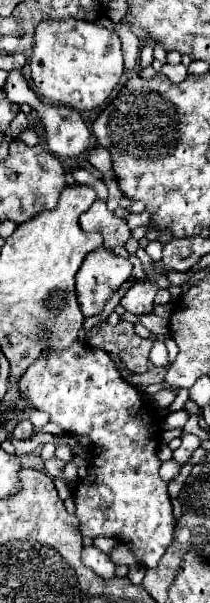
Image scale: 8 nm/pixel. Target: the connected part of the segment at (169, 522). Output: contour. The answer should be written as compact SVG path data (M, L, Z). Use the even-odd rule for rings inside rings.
M76 340L66 350L50 352L48 356L34 360L34 364L26 370L26 374L20 380L20 390L26 394L28 402L42 412L50 414L50 422L60 424L68 434L76 436L88 436L94 446L102 448L100 456L92 458L88 476L80 480L80 484L74 490L74 502L76 502L76 516L82 522L82 534L96 538L116 538L130 546L134 556L144 568L154 568L162 554L166 552L168 544L172 542L172 532L176 526L176 518L172 516L172 504L168 496L168 482L160 480L158 468L160 460L156 458L156 434L158 434L158 422L154 420L154 414L138 394L134 386L130 386L118 373L115 363L109 354L98 348L90 348L88 344Z

